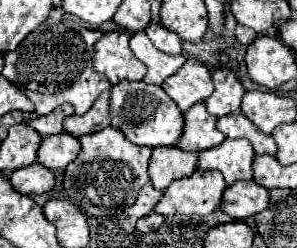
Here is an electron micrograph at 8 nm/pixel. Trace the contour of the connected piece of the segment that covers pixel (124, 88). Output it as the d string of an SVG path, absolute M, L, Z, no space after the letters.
M121 81L111 89L111 125L119 127L135 145L167 147L179 141L183 129L183 113L161 87L145 81Z

